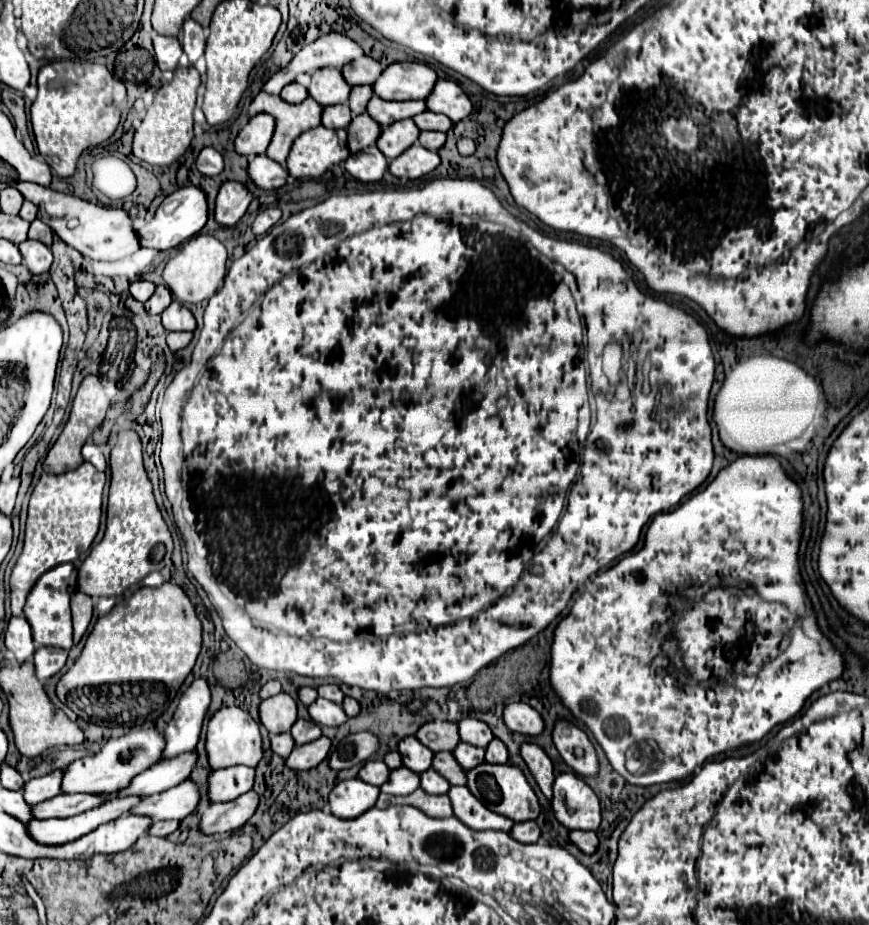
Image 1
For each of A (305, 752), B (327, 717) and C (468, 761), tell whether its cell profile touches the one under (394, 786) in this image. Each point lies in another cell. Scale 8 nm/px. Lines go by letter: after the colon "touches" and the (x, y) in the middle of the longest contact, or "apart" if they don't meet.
A: apart
B: apart
C: apart

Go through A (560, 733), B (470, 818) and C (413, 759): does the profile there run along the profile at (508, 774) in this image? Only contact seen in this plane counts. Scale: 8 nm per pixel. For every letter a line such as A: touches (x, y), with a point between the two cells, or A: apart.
A: apart
B: touches (487, 807)
C: apart

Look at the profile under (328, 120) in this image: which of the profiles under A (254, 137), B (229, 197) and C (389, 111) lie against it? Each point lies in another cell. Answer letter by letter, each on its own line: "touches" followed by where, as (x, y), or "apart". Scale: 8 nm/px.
A: apart
B: apart
C: apart

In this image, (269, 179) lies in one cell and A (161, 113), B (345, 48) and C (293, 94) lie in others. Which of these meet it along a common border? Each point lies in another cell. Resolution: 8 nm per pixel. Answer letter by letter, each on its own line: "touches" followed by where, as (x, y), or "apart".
A: apart
B: apart
C: apart

